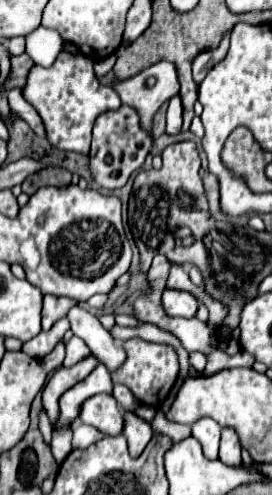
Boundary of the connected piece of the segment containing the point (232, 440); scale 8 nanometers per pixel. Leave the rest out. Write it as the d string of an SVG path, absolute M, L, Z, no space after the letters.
M222 427L222 439L220 439L220 461L228 463L232 467L240 465L240 441L236 437L236 431L232 427Z

